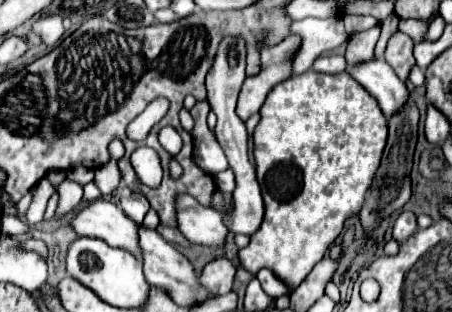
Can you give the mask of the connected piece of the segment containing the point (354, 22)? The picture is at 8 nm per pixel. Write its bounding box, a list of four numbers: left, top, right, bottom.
[342,16,376,34]

